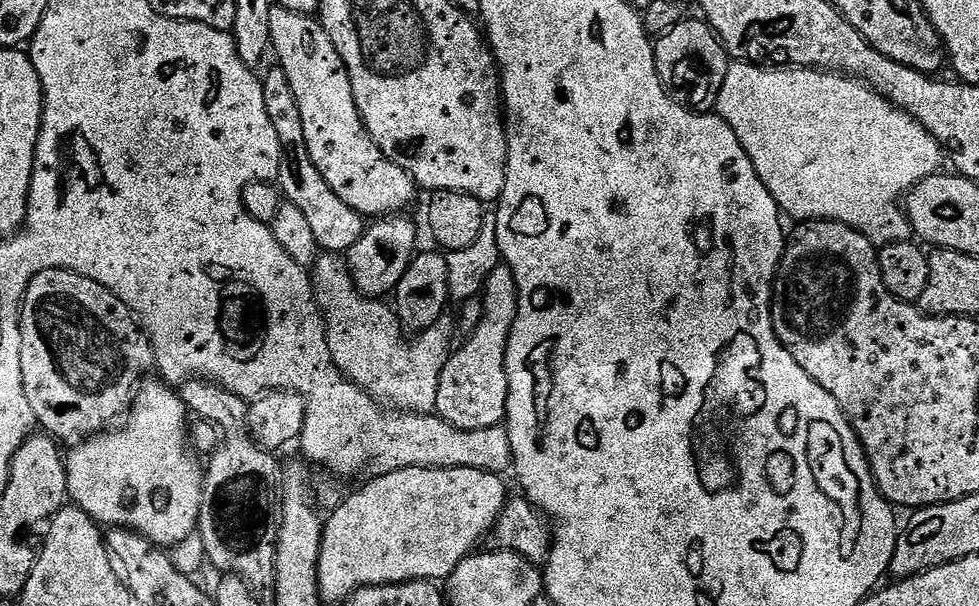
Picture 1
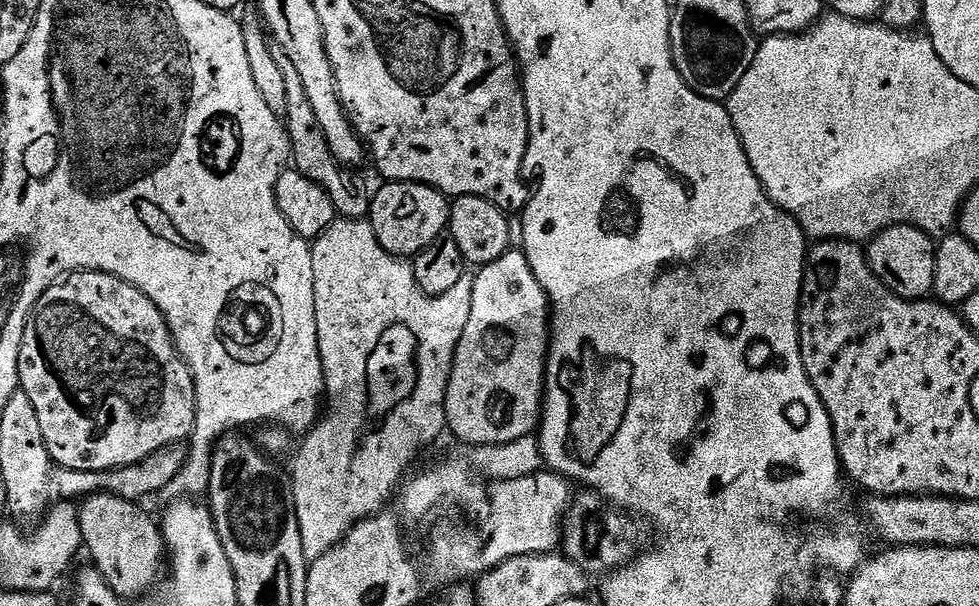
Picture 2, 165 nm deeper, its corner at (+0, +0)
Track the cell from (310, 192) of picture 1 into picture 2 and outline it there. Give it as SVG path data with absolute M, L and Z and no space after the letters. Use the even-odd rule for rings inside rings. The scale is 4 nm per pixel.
M274 51L274 62L278 62L283 77L286 78L286 106L288 113L283 116L284 126L288 133L290 160L300 173L310 182L322 186L326 194L330 194L330 202L334 202L337 217L345 220L362 220L370 212L370 192L356 176L351 176L349 169L339 164L330 154L330 146L326 142L326 134L322 134L322 126L318 126L318 117L310 106L310 98L306 98L306 89L302 86L302 78L298 78L298 70L294 70L294 62L286 58L286 54Z

